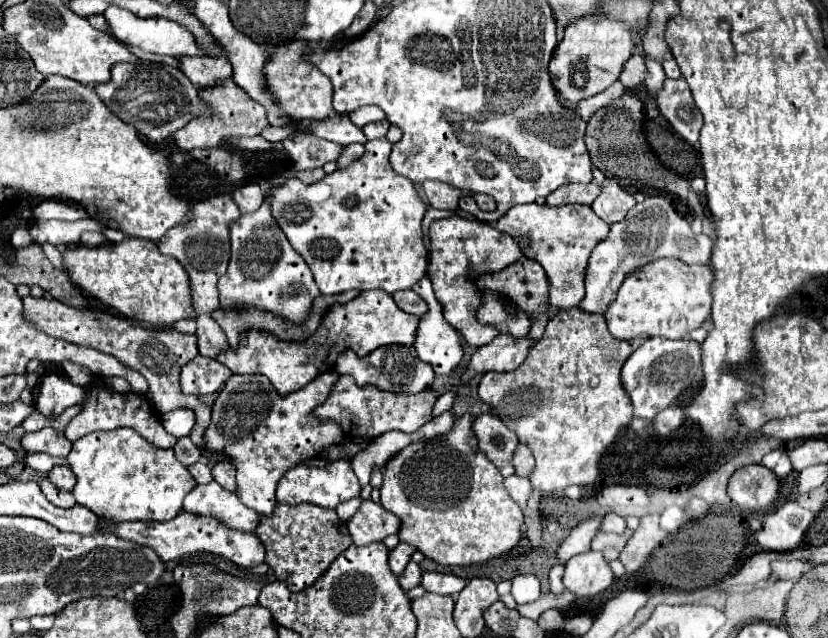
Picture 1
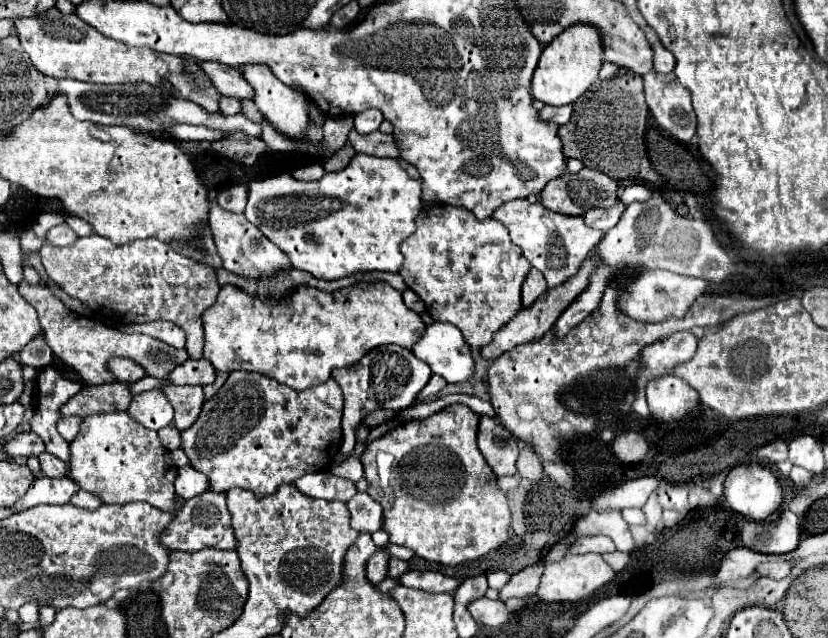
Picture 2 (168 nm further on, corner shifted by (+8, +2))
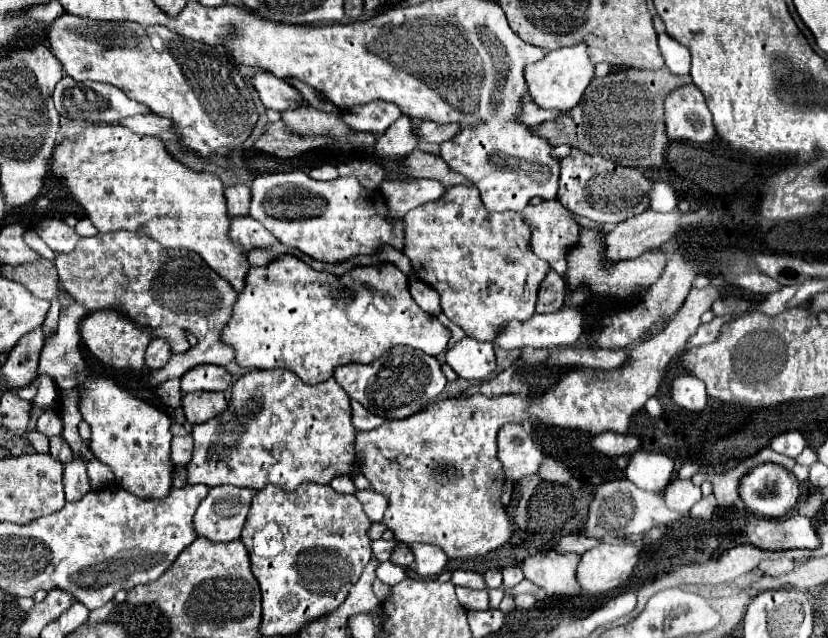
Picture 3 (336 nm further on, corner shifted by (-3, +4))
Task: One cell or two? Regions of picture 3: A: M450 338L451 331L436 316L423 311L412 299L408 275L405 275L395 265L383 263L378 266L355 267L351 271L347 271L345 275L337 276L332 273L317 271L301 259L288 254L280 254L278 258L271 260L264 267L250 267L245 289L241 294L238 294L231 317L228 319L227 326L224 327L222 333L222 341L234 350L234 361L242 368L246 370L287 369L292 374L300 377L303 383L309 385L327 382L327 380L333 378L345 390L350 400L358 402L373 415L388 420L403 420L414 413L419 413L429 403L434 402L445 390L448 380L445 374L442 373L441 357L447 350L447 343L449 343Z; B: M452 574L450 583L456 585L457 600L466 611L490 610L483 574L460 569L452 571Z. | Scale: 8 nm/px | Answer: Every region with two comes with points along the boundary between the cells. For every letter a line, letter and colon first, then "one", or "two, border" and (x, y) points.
A: two, border (440, 357), (399, 344), (370, 362), (354, 361), (339, 365), (333, 371), (333, 377)
B: two, border (456, 586), (460, 585), (487, 591)

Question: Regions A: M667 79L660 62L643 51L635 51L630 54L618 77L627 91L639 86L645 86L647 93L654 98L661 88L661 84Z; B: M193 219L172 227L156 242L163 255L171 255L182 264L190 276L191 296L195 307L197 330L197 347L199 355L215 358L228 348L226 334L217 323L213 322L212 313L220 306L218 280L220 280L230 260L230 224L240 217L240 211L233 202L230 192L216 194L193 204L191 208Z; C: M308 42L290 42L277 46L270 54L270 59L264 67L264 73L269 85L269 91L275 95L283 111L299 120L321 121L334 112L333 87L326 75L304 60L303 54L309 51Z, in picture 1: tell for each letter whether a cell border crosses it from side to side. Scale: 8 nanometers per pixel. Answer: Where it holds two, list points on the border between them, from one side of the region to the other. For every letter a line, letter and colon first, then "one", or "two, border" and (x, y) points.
A: two, border (640, 51), (645, 64), (644, 84)
B: one
C: one

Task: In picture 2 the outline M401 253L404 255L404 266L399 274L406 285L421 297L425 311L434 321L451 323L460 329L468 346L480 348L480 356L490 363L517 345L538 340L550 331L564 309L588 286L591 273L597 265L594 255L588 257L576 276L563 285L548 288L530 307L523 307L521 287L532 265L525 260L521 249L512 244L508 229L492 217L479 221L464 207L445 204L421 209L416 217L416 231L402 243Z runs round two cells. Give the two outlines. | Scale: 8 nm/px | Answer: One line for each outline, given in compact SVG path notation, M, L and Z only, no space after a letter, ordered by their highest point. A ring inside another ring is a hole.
M436 204L429 209L422 208L416 217L416 231L402 243L401 253L404 266L399 274L406 285L421 297L425 311L434 321L451 323L460 329L471 348L484 348L496 331L523 309L521 287L532 265L525 260L521 249L512 244L508 229L492 217L479 221L464 207L453 205Z
M594 255L588 257L578 270L578 274L572 279L564 282L563 285L556 286L553 289L548 288L530 307L523 307L520 312L516 314L510 322L503 326L503 328L496 331L492 341L484 348L480 348L480 356L483 359L493 360L504 356L504 353L512 351L517 345L526 344L534 340L540 339L546 332L553 328L553 325L558 320L558 317L564 312L564 309L576 299L577 295L582 293L582 290L588 286L589 278L591 278L592 271L596 268L597 258Z

